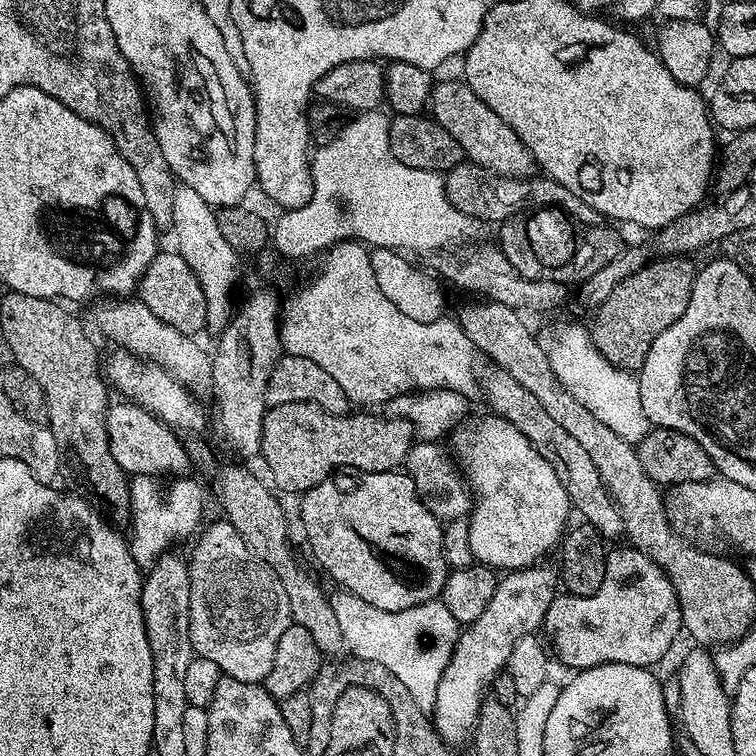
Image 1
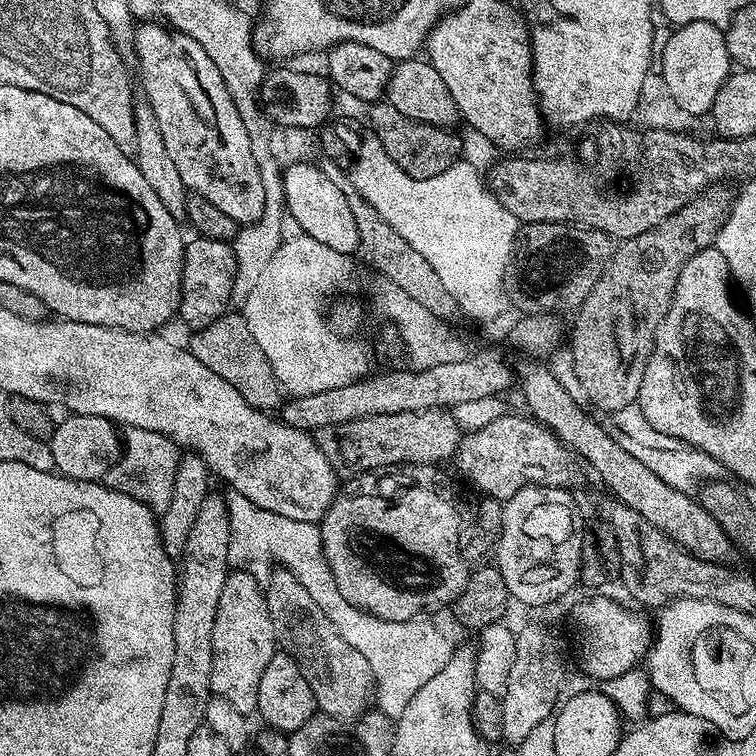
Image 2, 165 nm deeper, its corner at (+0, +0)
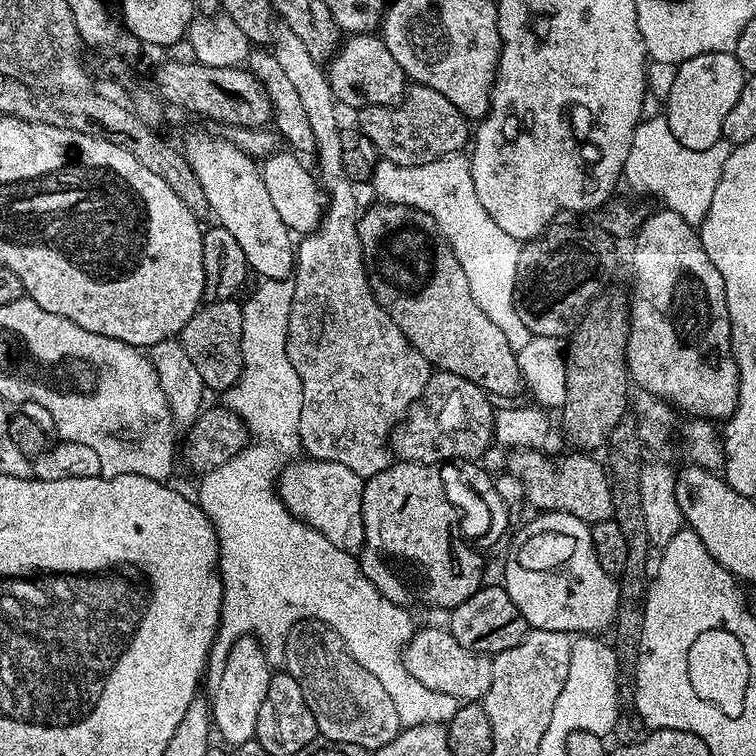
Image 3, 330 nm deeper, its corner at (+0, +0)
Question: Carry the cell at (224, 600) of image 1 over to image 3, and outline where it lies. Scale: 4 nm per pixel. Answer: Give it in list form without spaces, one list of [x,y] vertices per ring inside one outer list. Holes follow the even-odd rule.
[[[240,636],[230,646],[226,662],[215,677],[216,693],[210,696],[210,711],[214,732],[235,746],[253,739],[258,726],[258,710],[262,710],[262,698],[266,698],[266,686],[274,675],[268,659],[264,657],[264,648],[252,636]]]

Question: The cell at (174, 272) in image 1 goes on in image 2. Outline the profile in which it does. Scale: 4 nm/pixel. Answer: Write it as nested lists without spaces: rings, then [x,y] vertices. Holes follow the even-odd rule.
[[[199,235],[193,239],[189,239],[184,246],[178,316],[179,319],[184,319],[192,330],[199,330],[210,326],[210,322],[222,318],[229,311],[234,290],[236,260],[235,250],[229,242],[212,241]]]

